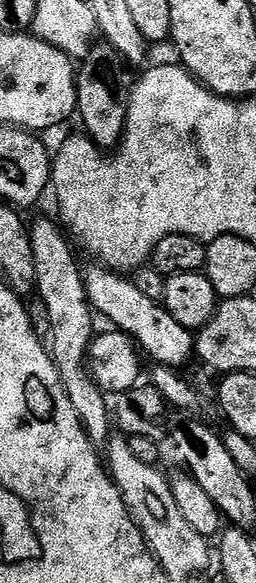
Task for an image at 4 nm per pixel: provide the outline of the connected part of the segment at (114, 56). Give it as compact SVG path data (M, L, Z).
M107 43L94 44L88 53L84 54L85 66L80 66L77 78L77 111L85 124L84 132L89 140L94 141L101 149L116 150L122 137L125 136L127 111L129 110L129 94L131 92L131 77L125 74L126 62Z

